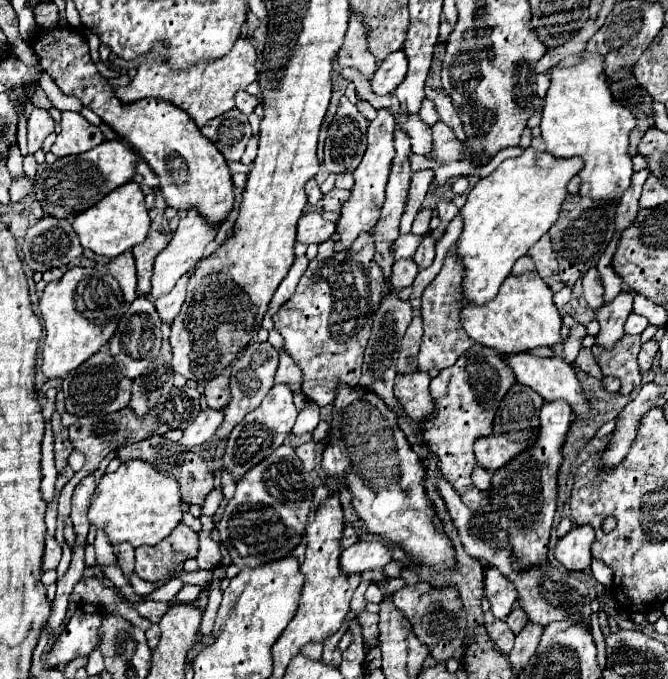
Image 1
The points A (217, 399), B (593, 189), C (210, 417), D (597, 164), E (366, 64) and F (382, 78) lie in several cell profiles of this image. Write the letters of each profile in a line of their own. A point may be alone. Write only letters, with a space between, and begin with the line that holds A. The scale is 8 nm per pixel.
A
B D
C
E
F

